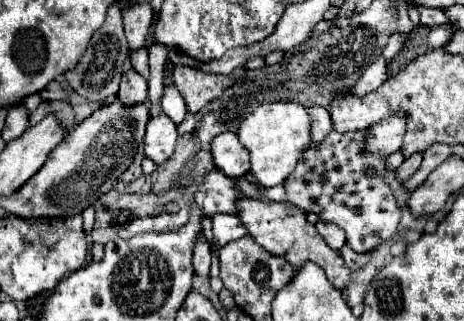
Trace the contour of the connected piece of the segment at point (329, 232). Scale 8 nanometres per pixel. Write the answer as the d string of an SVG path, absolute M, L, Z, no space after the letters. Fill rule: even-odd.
M318 220L316 222L316 230L320 232L320 236L324 236L326 244L334 250L340 250L344 244L346 244L346 234L342 228L338 228L336 224L330 224L330 222L324 222L324 220Z

